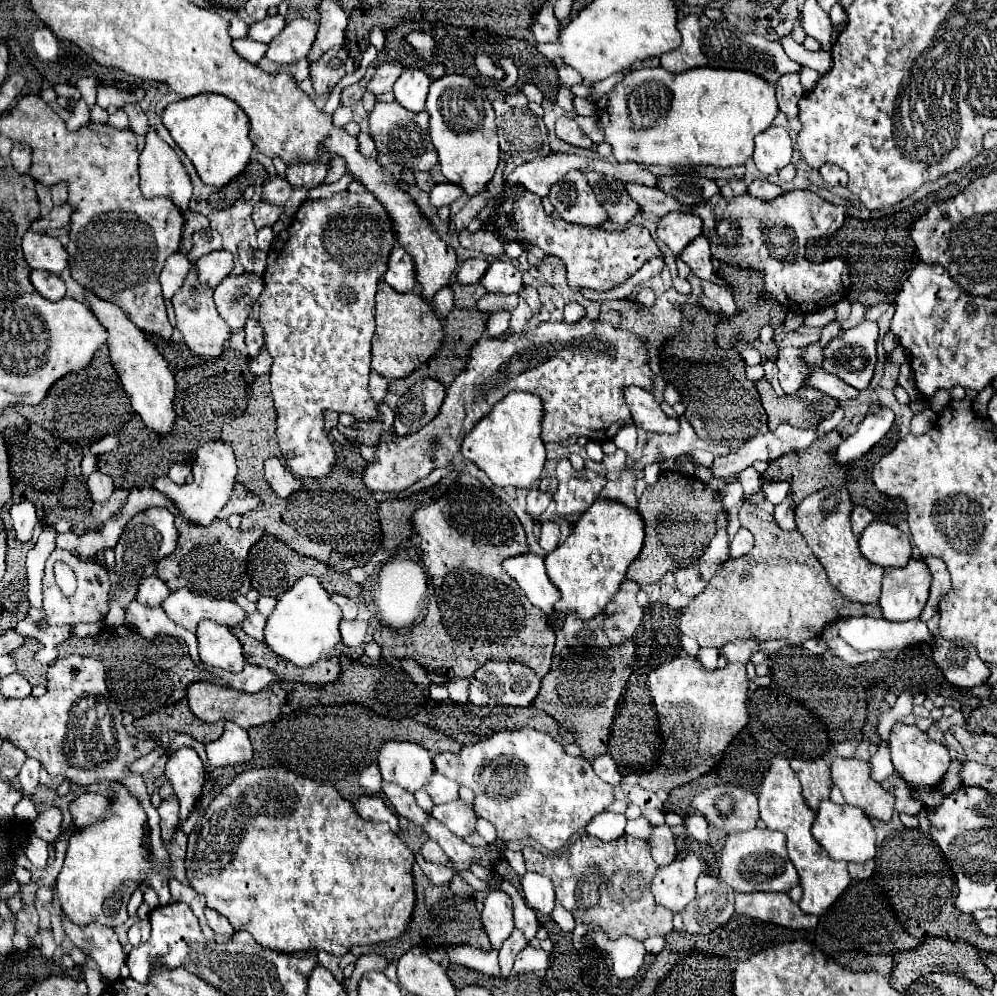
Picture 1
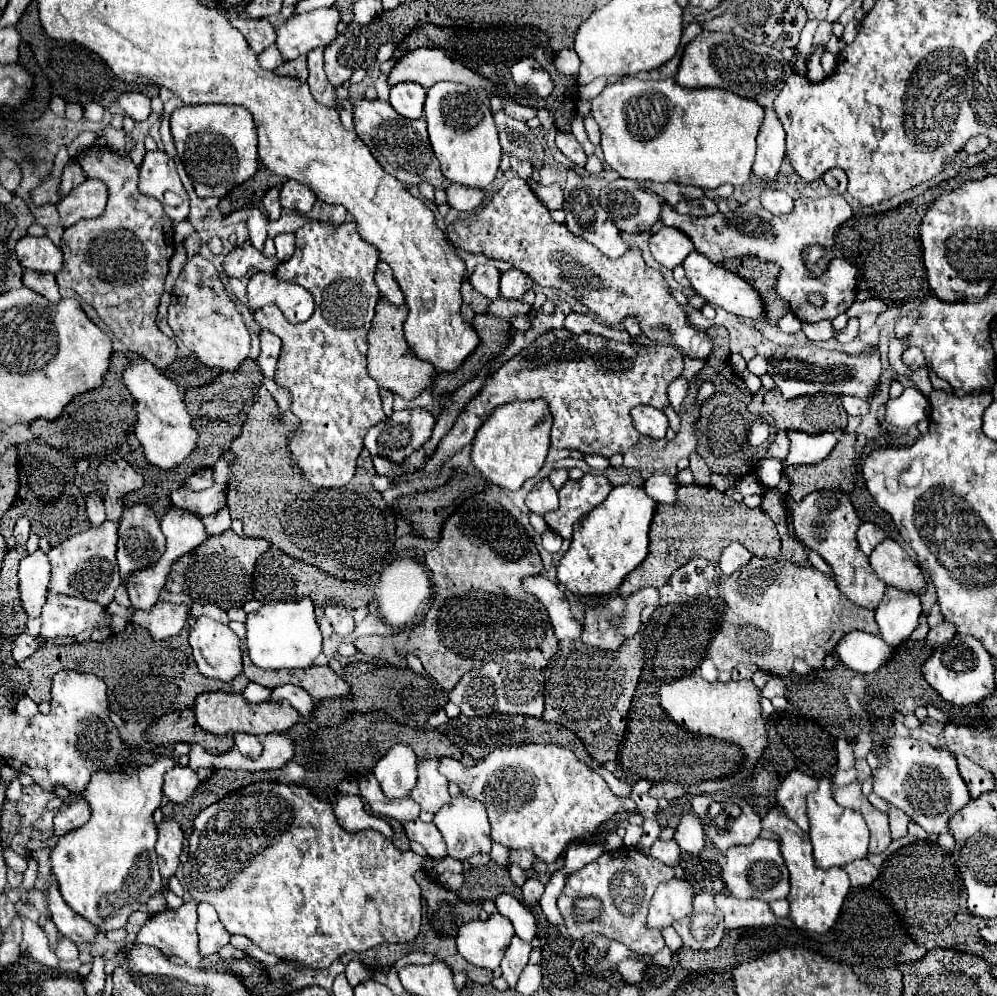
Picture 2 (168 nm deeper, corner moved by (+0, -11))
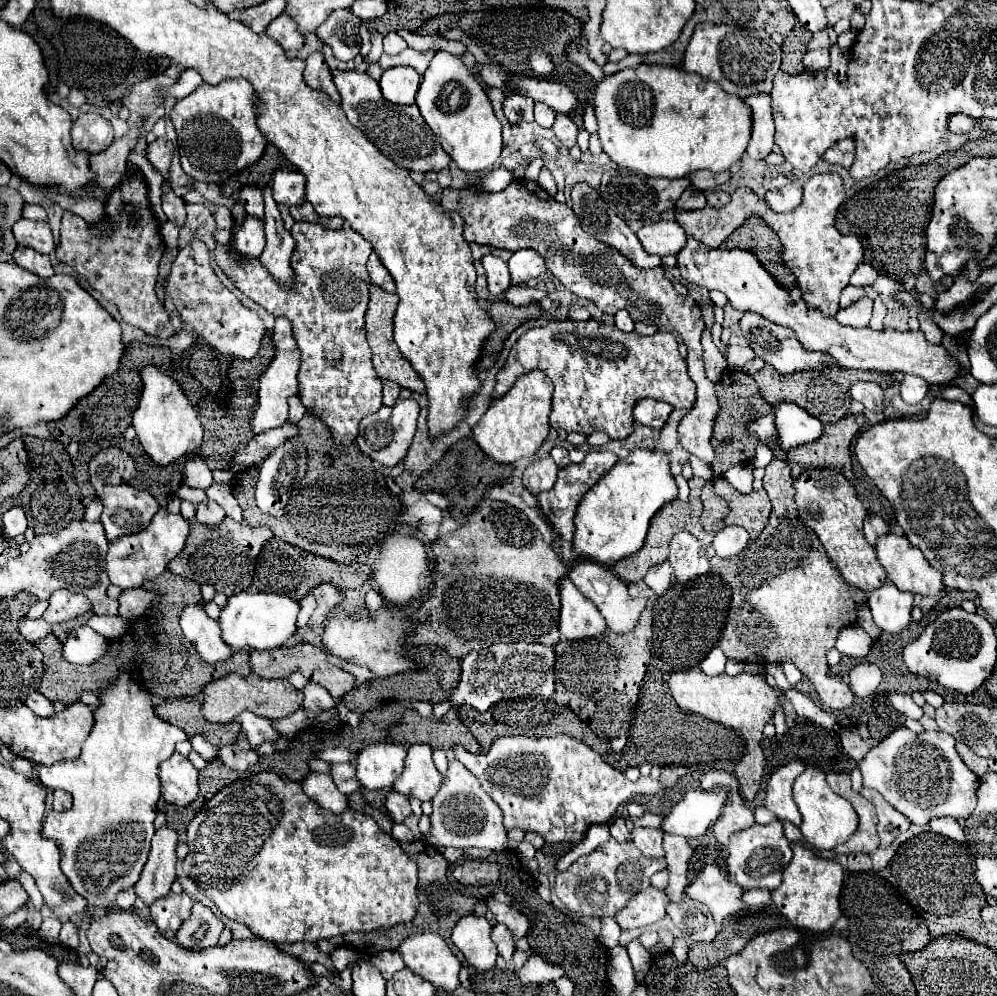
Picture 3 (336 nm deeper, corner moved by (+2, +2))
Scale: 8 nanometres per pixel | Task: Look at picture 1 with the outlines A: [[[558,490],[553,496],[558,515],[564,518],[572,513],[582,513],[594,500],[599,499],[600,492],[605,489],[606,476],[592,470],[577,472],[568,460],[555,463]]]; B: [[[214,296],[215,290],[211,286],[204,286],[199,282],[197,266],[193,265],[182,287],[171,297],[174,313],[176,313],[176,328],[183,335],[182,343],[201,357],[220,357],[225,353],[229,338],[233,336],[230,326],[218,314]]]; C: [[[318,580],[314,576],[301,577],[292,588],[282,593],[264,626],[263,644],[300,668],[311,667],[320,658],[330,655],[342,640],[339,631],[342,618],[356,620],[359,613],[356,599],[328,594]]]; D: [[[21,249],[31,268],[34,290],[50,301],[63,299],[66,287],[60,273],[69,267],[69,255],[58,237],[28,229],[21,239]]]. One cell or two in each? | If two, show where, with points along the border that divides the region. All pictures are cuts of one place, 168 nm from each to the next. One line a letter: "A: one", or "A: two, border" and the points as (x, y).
A: one
B: one
C: two, border (329, 594), (329, 598), (341, 611), (343, 617)
D: two, border (31, 270), (34, 268), (48, 270), (59, 276)

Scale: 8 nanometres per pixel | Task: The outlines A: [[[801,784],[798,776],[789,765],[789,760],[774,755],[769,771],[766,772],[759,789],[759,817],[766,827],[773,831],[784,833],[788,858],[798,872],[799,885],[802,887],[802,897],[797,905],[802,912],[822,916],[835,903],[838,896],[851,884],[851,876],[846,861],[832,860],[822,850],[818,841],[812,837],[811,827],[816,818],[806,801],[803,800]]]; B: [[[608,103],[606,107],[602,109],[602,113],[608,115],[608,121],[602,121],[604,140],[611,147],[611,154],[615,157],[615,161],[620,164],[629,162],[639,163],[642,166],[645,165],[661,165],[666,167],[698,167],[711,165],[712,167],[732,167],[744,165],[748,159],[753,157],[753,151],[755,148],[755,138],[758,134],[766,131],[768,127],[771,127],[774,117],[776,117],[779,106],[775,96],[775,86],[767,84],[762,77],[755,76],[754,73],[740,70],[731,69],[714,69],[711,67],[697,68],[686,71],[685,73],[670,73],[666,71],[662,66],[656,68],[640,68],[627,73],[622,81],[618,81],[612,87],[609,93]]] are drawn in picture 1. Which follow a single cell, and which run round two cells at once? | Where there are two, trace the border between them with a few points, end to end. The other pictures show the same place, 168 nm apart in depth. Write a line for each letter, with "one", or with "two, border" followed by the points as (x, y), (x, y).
A: one
B: one

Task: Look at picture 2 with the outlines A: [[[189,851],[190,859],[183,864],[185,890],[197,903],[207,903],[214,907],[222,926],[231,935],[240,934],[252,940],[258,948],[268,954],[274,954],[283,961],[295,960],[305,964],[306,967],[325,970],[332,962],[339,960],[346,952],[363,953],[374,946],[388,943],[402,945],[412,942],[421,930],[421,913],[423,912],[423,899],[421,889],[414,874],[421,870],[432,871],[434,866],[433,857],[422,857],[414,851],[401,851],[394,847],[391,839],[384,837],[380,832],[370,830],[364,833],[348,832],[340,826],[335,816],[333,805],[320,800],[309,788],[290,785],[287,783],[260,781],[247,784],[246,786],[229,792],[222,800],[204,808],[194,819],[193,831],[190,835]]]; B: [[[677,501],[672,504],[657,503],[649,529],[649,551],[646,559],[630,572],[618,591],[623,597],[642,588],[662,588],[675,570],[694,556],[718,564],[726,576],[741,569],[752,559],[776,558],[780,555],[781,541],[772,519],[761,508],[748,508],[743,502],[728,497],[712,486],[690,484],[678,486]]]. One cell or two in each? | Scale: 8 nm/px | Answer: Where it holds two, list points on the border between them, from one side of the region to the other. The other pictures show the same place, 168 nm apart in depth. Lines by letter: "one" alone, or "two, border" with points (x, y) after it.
A: one
B: two, border (720, 555), (728, 544), (738, 541), (753, 556)

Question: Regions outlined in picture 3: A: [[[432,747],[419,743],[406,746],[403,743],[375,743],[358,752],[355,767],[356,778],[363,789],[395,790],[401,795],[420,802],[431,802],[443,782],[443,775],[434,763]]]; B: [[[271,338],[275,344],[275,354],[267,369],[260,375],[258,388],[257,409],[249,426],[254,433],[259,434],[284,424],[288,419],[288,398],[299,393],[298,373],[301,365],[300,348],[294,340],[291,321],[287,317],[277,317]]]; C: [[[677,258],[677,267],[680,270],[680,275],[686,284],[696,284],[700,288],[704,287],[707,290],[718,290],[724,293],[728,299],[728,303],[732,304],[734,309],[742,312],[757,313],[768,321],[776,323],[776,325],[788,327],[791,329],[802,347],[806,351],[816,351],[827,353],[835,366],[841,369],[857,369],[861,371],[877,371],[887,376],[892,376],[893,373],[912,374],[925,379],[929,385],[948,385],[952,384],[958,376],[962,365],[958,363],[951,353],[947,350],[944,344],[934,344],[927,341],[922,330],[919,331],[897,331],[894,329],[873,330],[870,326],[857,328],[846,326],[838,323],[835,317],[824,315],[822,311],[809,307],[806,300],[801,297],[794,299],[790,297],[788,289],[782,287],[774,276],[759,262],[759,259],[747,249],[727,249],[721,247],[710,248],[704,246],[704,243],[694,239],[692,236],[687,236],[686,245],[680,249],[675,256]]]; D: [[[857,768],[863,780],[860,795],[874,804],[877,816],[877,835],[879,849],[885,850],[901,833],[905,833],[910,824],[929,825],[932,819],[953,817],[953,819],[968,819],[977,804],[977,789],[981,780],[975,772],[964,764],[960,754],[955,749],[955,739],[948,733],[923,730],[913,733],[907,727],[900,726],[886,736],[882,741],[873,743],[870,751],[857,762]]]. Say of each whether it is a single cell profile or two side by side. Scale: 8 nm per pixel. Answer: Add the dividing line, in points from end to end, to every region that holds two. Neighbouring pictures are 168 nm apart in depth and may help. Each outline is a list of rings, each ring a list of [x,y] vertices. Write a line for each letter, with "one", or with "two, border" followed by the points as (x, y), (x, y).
A: two, border (407, 746), (403, 769), (395, 778), (392, 785), (393, 789)
B: one
C: one
D: two, border (863, 788), (867, 787), (876, 790), (911, 823)

